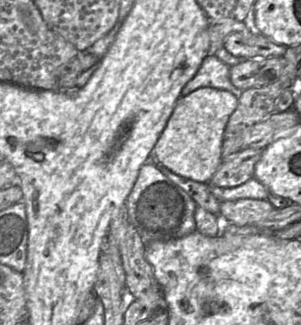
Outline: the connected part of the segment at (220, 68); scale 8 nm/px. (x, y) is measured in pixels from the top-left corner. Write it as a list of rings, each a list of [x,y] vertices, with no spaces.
[[[208,55],[202,62],[195,76],[183,87],[181,96],[187,96],[199,88],[215,88],[225,90],[238,97],[242,91],[230,80],[230,67],[220,61],[216,55]]]

